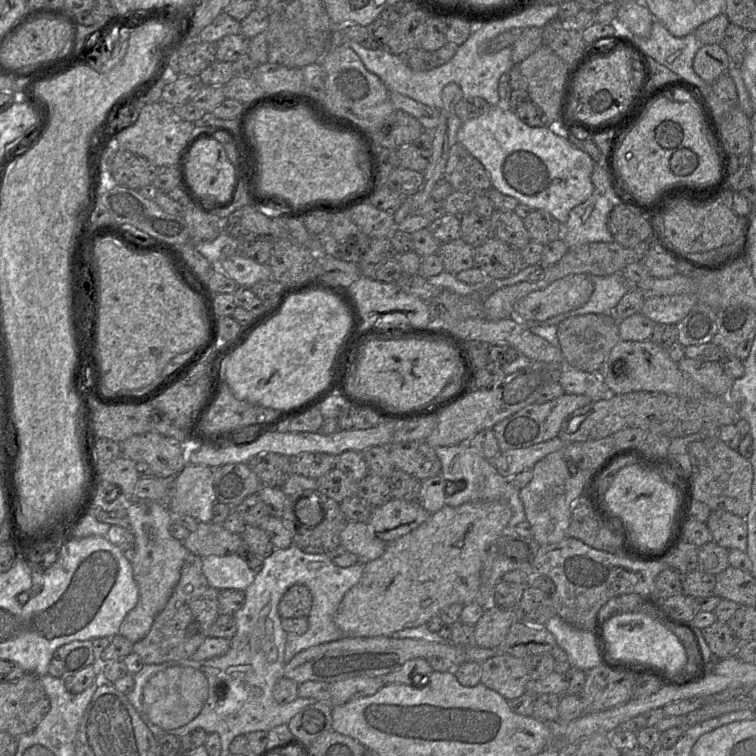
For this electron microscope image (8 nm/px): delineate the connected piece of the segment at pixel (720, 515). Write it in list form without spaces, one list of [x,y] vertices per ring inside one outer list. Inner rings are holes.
[[[711,510],[706,521],[712,540],[727,550],[746,552],[747,524],[743,517],[726,510]]]

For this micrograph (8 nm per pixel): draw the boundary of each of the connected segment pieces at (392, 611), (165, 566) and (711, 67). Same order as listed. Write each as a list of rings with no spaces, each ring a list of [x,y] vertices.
[[[505,500],[478,501],[465,503],[457,507],[445,505],[439,511],[431,513],[429,518],[416,529],[388,543],[385,552],[379,558],[363,564],[363,574],[359,582],[344,595],[335,614],[336,625],[344,635],[349,637],[392,636],[397,631],[426,624],[432,617],[439,615],[442,609],[451,604],[466,605],[476,601],[481,584],[481,570],[486,551],[502,533],[508,530],[508,523],[511,517],[512,510]]]
[[[133,500],[127,505],[129,527],[136,540],[136,554],[132,561],[133,576],[139,588],[135,607],[126,615],[119,635],[133,644],[146,637],[156,616],[162,611],[179,581],[181,570],[188,555],[183,541],[169,533],[173,514],[165,503]]]
[[[705,44],[693,60],[693,69],[707,84],[712,84],[721,74],[726,73],[733,63],[721,44]]]

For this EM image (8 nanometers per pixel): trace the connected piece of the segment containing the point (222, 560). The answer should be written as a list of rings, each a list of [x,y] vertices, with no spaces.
[[[237,553],[202,557],[202,569],[210,585],[219,591],[244,591],[255,578],[255,573]]]

